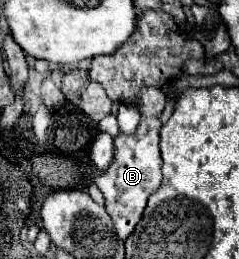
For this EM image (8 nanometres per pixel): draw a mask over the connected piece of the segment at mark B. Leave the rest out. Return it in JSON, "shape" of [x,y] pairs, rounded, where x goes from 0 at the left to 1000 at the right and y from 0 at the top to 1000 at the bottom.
{"shape":[[[598,336],[582,351],[582,436],[590,467],[573,483],[565,514],[498,514],[473,537],[481,560],[481,598],[473,629],[456,637],[448,660],[397,676],[397,714],[439,761],[439,807],[473,846],[481,892],[506,923],[531,923],[540,900],[556,900],[573,853],[598,830],[598,807],[615,792],[623,753],[657,714],[674,707],[674,591],[665,591],[665,490],[674,490],[674,429],[699,398],[699,367],[674,344],[623,344]]]}

